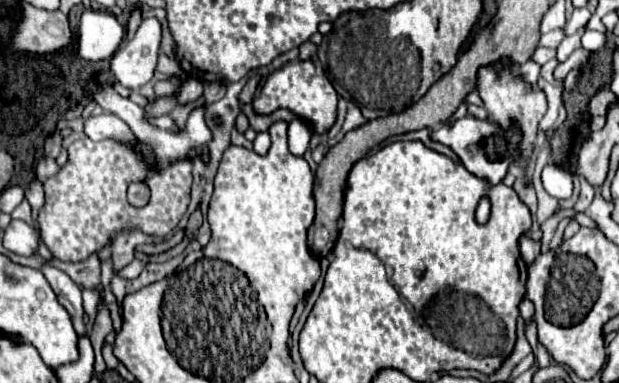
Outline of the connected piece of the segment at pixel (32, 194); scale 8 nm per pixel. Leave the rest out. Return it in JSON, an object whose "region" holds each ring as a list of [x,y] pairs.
{"region":[[[33,180],[29,184],[29,188],[25,190],[25,198],[29,200],[29,204],[33,208],[33,218],[37,218],[37,212],[43,206],[43,184],[39,180]]]}

